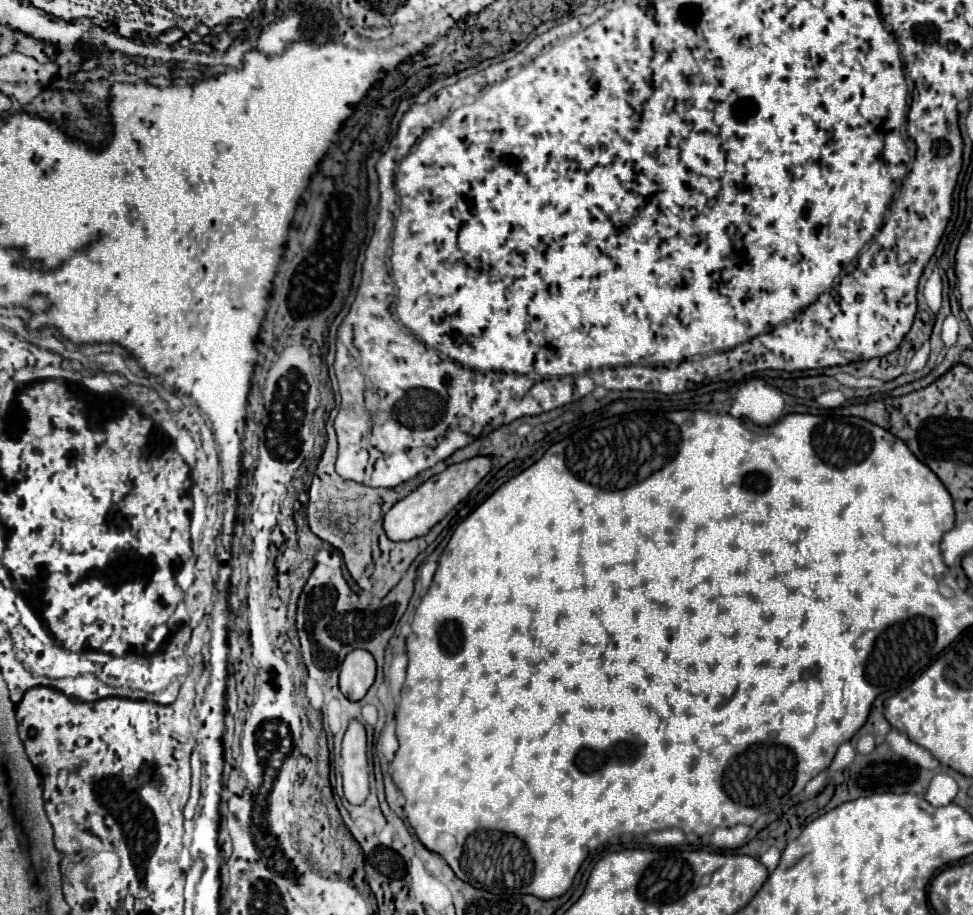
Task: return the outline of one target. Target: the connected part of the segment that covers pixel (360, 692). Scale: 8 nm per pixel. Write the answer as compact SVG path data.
M367 650L347 654L339 672L339 688L351 702L361 700L375 680L375 660Z

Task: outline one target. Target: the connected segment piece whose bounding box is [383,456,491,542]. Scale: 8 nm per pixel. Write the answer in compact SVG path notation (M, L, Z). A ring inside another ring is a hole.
M477 456L471 460L465 460L461 464L453 464L441 474L429 478L425 484L421 484L417 490L413 490L409 496L399 500L385 516L383 516L383 530L387 532L387 538L393 542L413 540L419 536L425 536L449 510L453 510L491 470L491 458Z

